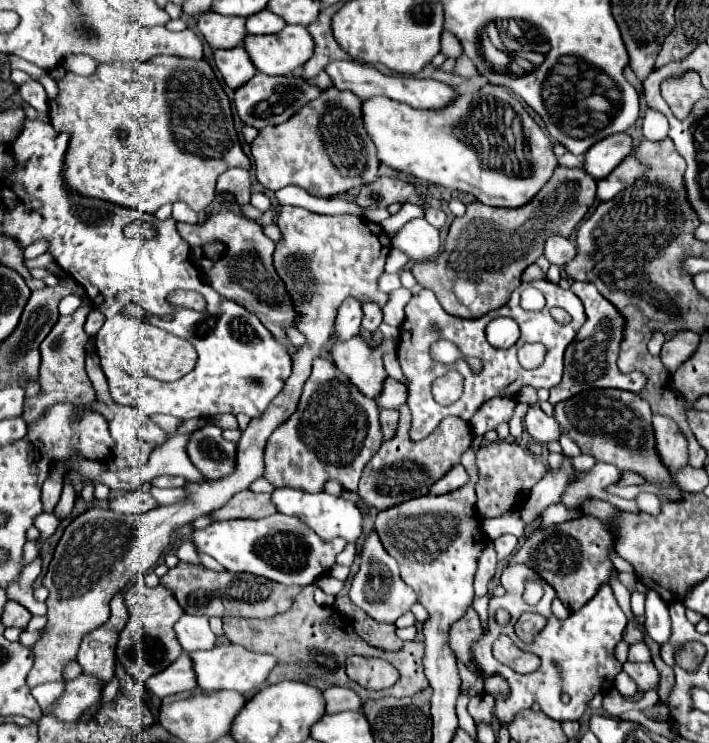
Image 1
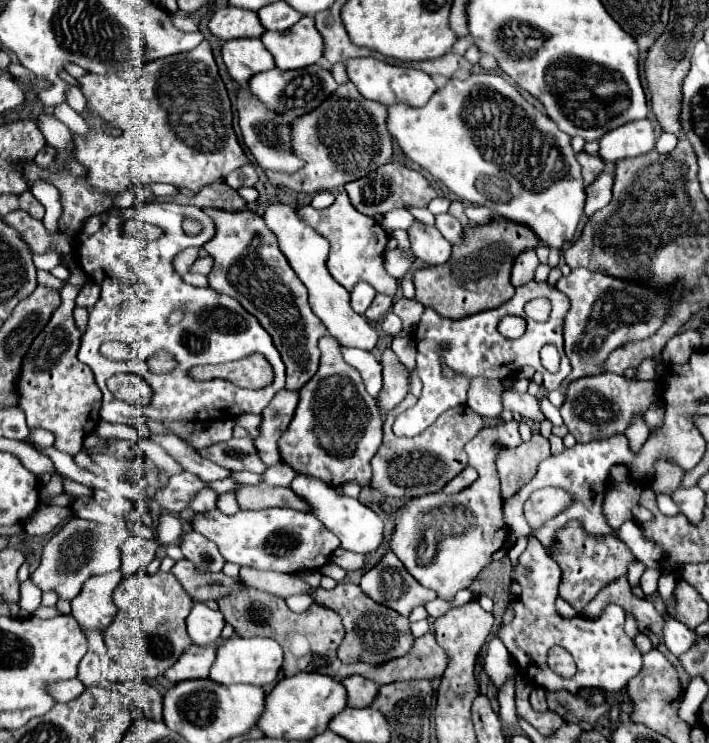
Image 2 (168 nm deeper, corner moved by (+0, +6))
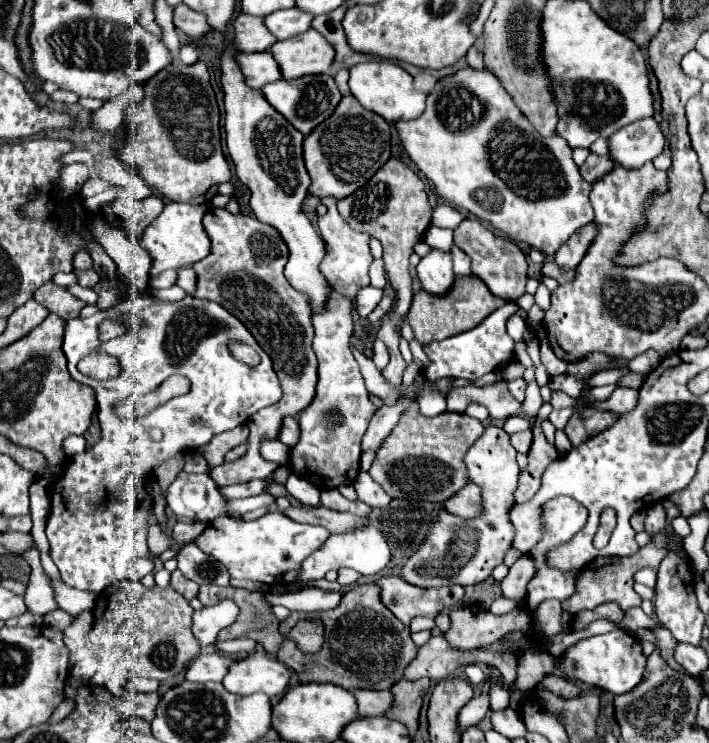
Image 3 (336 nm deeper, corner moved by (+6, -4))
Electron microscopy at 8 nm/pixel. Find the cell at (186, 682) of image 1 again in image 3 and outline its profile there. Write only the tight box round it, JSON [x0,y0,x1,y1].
[184,652,232,682]

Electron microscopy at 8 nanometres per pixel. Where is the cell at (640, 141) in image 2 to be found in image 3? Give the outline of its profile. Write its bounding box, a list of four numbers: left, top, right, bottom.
[608,118,664,168]

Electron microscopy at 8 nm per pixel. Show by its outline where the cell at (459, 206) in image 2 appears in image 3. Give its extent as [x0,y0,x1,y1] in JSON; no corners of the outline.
[454,218,528,302]

